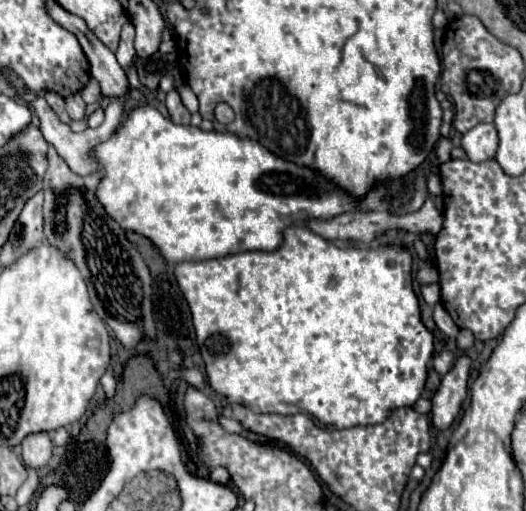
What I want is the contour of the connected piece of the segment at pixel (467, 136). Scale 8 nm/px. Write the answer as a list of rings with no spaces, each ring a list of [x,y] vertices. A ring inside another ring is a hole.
[[[478,123],[476,127],[472,127],[462,135],[462,149],[474,163],[492,159],[496,147],[498,147],[498,135],[492,123]]]

